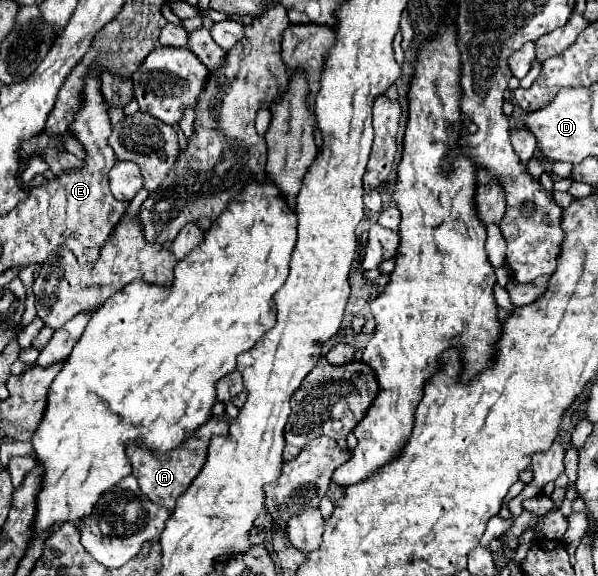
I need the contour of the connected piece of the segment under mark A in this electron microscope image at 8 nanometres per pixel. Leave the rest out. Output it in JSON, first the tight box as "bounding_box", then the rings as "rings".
{"bounding_box":[126,416,228,512],"rings":[[[212,416],[206,424],[202,424],[202,428],[198,428],[198,432],[194,432],[194,436],[190,436],[190,440],[186,440],[186,444],[182,444],[182,448],[174,448],[174,452],[170,456],[154,456],[154,452],[150,452],[146,448],[134,448],[134,444],[130,444],[130,448],[126,448],[126,450],[128,450],[128,458],[132,462],[132,474],[138,478],[142,494],[148,496],[154,504],[160,504],[172,512],[180,494],[186,492],[186,488],[192,484],[196,474],[202,470],[202,466],[206,462],[210,438],[214,434],[226,436],[226,432],[228,432],[228,422]]]}

